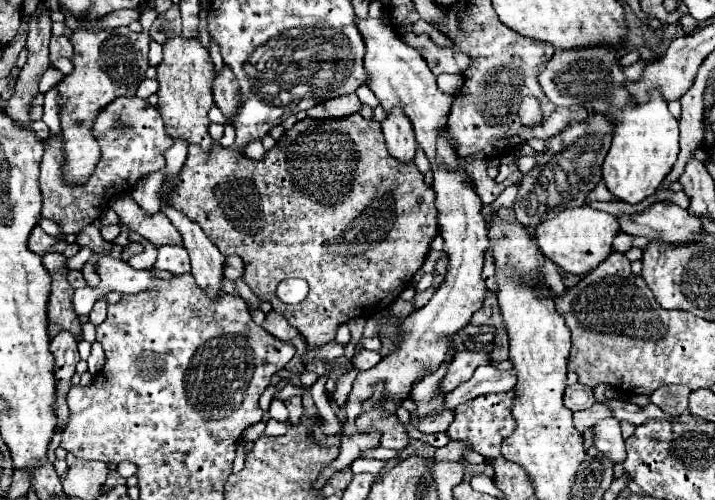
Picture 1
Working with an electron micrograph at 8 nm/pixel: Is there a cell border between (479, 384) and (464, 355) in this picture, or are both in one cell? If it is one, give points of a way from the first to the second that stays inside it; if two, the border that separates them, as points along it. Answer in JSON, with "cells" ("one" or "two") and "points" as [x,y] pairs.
{"cells":"two","points":[[444,395],[458,388],[463,382],[470,380],[479,366],[489,365],[490,363]]}

